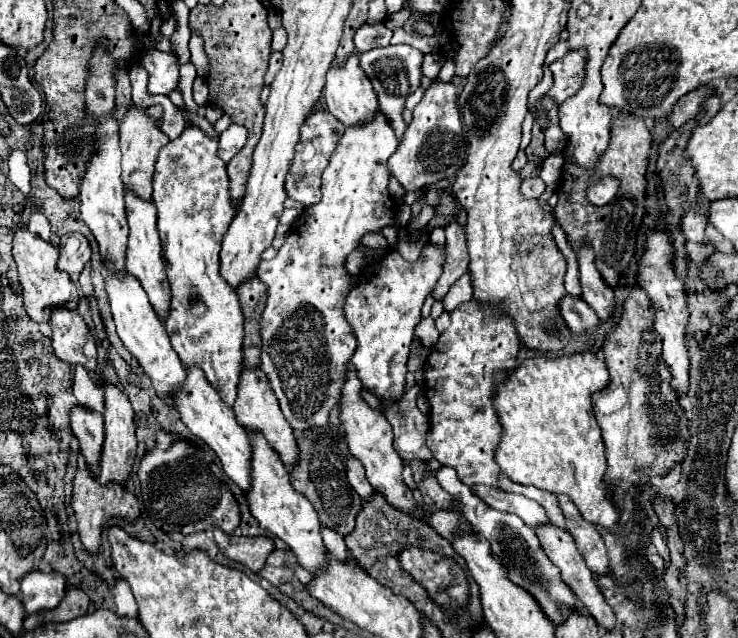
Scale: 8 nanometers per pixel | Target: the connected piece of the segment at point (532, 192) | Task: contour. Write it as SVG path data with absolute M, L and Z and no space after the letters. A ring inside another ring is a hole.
M540 177L526 179L526 181L522 181L522 185L520 185L522 195L524 195L524 197L530 197L530 199L540 197L540 195L544 193L544 189L546 189L546 185L544 185L544 181L542 181Z

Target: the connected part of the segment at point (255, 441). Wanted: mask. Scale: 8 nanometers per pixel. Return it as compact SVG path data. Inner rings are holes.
M248 431L248 439L252 445L252 475L250 489L246 491L250 513L258 519L262 529L280 537L294 551L298 563L304 569L308 569L310 573L320 571L326 563L326 549L320 537L318 513L304 495L298 495L298 491L294 491L286 465L278 459L278 453L268 447L266 439L262 439L262 435L254 435L254 431Z

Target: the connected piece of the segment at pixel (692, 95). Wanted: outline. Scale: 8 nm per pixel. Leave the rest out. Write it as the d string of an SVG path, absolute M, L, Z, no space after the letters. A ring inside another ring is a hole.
M698 87L698 89L694 89L694 91L690 91L690 93L686 93L680 101L676 101L676 105L674 105L674 109L672 109L672 115L668 117L668 123L674 127L674 129L678 129L680 125L684 125L686 121L690 121L700 109L700 105L704 103L704 99L712 93L714 89L712 87Z

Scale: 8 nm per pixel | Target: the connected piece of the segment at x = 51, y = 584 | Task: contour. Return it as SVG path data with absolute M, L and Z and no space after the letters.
M28 573L20 581L20 599L26 613L54 609L62 601L66 587L66 579L60 573Z

